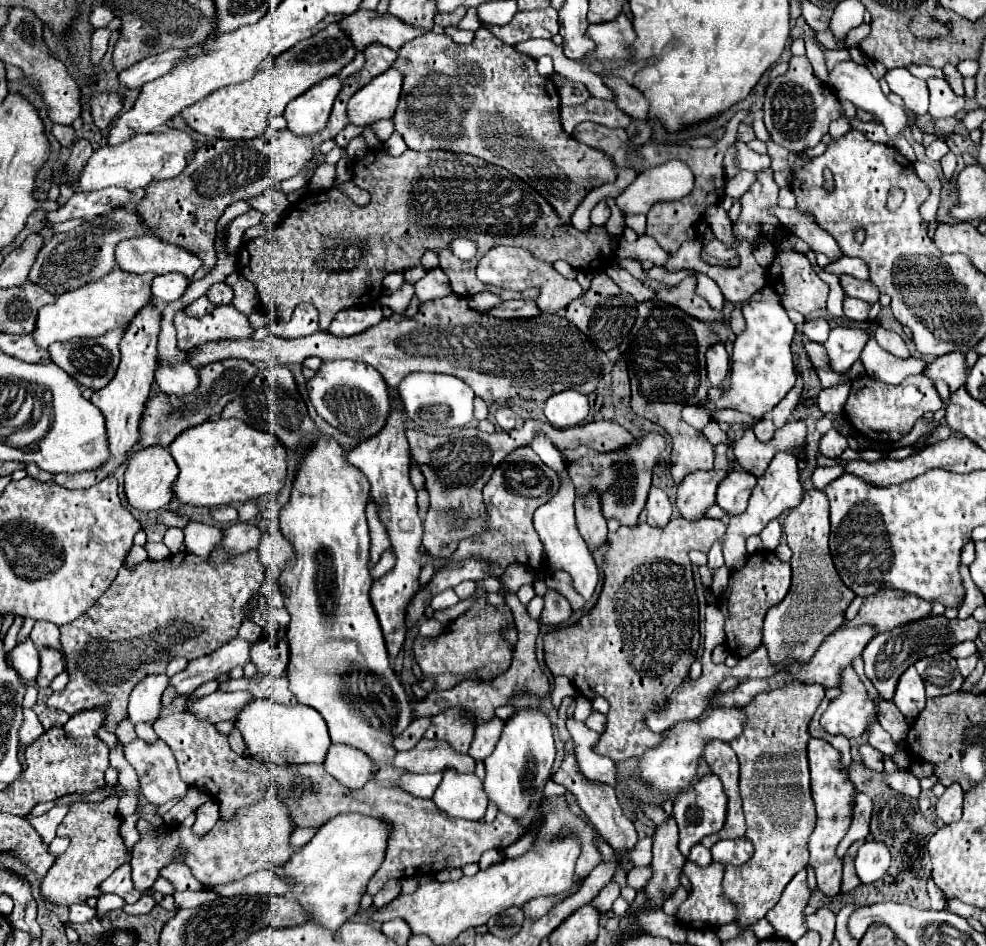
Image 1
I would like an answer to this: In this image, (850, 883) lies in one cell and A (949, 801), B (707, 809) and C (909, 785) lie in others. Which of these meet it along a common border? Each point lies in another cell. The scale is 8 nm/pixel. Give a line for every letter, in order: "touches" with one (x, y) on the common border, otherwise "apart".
A: apart
B: apart
C: apart

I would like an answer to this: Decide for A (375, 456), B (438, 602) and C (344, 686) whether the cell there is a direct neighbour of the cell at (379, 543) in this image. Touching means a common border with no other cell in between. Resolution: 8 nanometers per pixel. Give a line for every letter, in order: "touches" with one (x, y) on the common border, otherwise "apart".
A: touches (381, 520)
B: apart
C: touches (369, 532)

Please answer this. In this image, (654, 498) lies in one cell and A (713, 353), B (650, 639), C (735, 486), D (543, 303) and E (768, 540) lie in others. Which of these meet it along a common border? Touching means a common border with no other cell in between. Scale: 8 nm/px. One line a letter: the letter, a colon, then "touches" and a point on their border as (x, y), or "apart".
A: apart
B: touches (656, 526)
C: apart
D: apart
E: apart

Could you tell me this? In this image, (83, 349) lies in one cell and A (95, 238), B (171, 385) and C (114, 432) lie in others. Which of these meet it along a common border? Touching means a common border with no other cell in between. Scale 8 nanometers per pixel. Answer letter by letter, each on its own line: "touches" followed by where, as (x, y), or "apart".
A: apart
B: apart
C: touches (116, 368)

